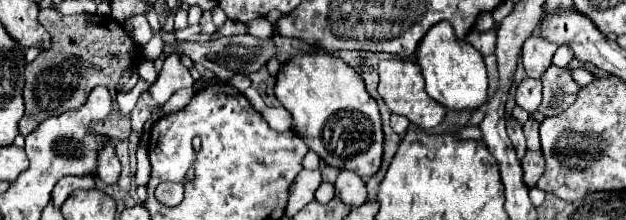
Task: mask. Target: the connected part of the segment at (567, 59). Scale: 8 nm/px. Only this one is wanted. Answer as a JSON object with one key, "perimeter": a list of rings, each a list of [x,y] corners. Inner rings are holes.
{"perimeter":[[[561,45],[553,55],[553,63],[557,67],[567,67],[573,59],[575,59],[575,53],[569,49],[569,45]]]}

